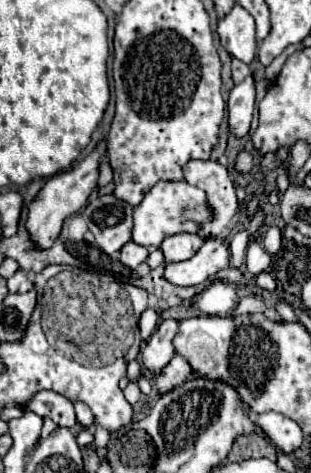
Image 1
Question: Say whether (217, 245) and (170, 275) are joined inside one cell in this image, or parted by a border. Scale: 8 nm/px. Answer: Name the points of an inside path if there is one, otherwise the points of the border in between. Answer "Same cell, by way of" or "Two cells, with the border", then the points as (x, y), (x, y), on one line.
Same cell, by way of (210, 247), (175, 275)

